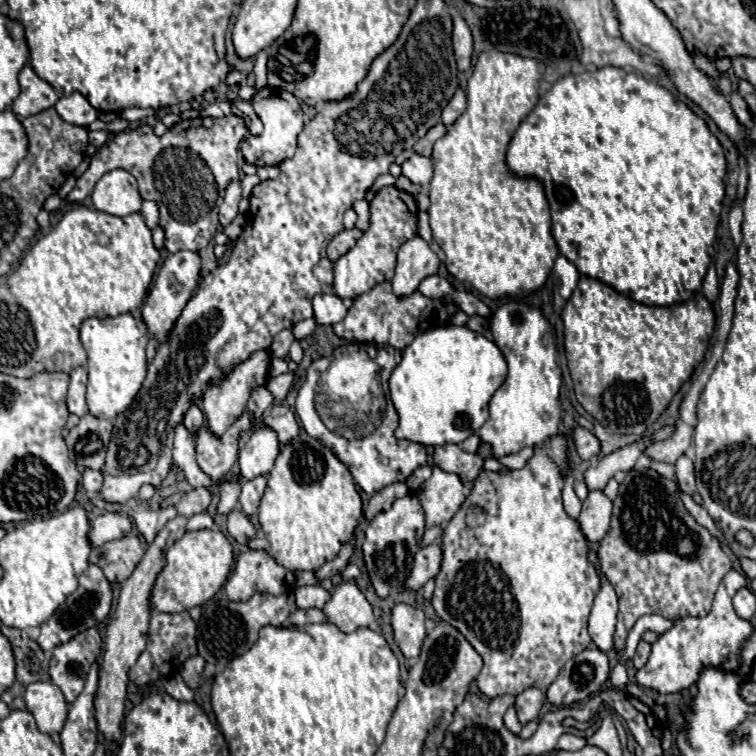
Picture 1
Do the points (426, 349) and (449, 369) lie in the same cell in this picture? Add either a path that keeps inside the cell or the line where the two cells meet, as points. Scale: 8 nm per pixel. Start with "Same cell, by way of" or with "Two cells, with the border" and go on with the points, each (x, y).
Same cell, by way of (435, 363)

